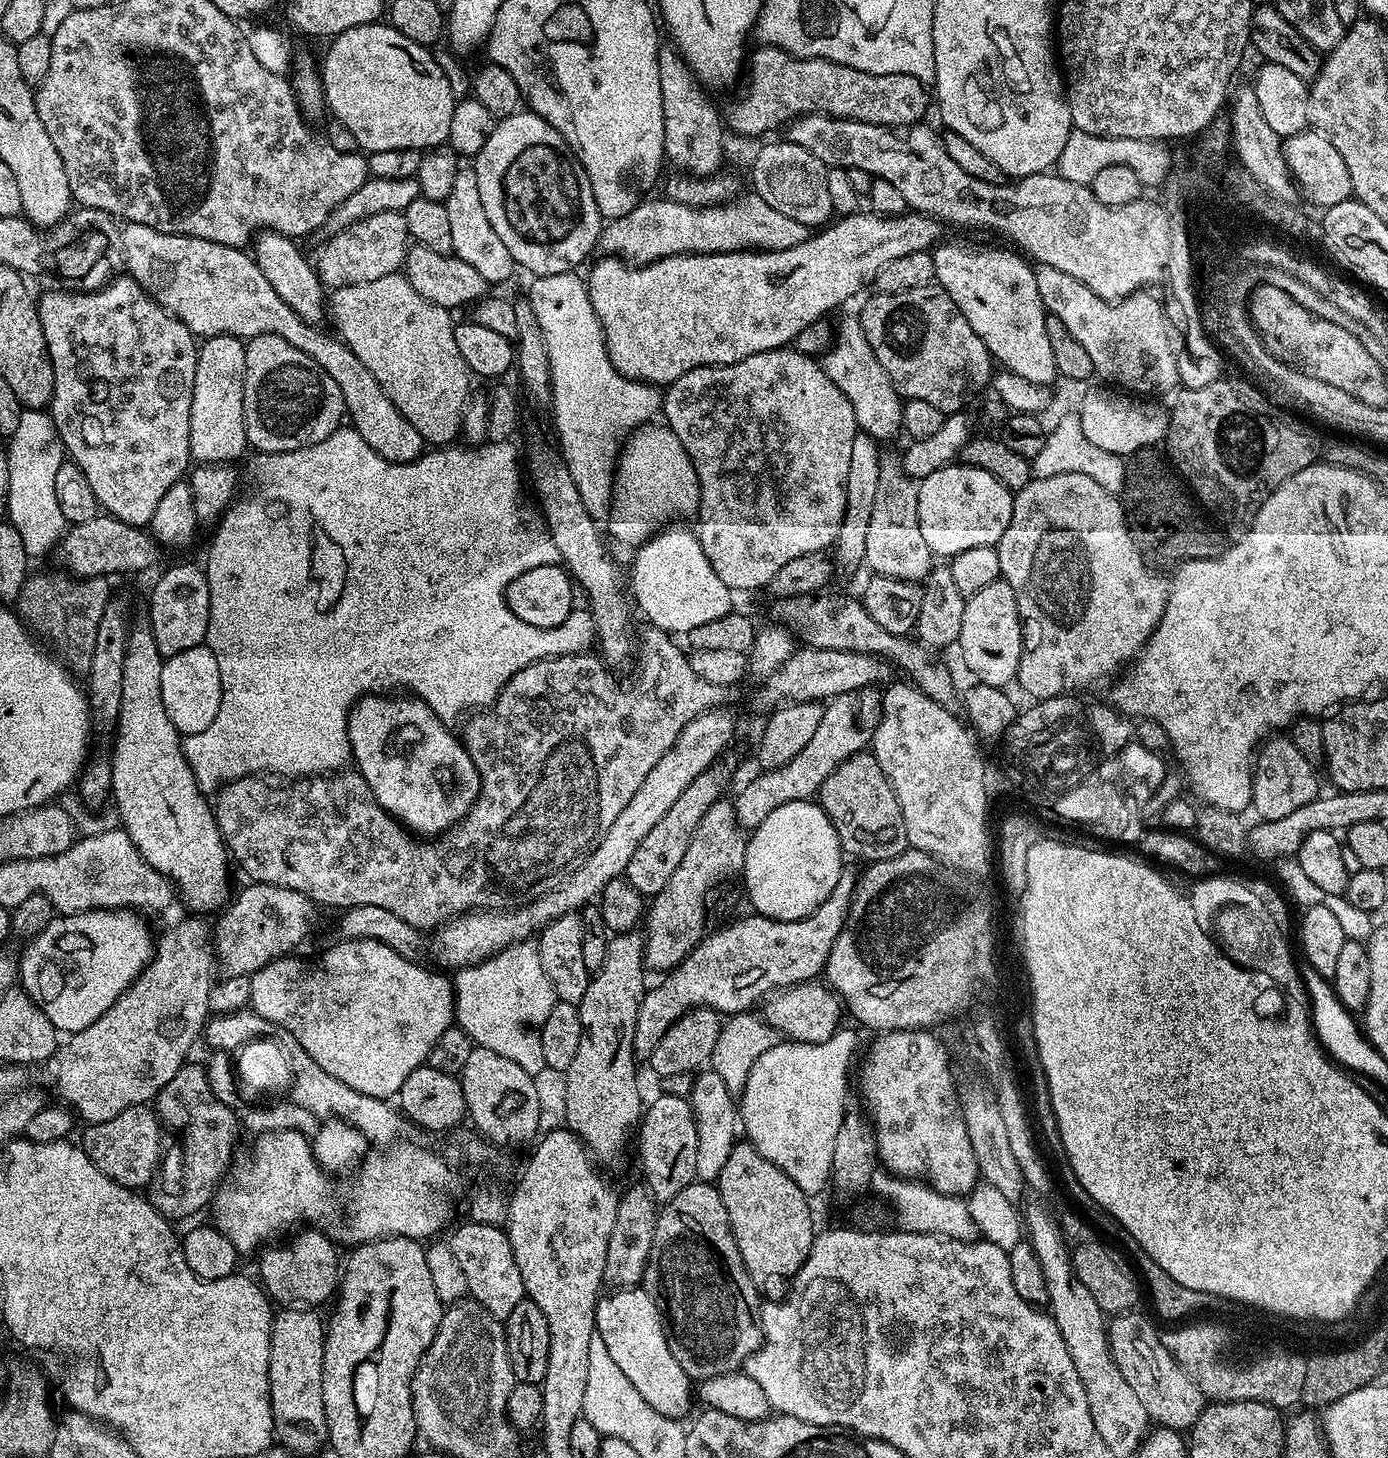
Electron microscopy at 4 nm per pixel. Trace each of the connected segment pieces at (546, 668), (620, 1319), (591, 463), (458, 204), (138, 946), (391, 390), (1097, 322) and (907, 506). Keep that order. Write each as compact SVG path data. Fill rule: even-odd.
M648 626L646 628L644 645L641 648L639 645L638 648L638 654L640 650L640 673L637 674L633 684L619 684L612 677L613 669L599 655L596 655L597 657L588 656L592 654L582 651L575 652L572 656L550 656L547 660L539 660L518 670L518 674L514 674L510 682L506 682L506 686L500 690L496 703L487 710L473 715L476 717L465 726L464 736L462 732L462 743L480 775L480 796L463 821L443 838L435 842L425 842L409 832L400 821L395 820L377 802L370 786L359 771L340 770L335 774L296 778L285 783L288 784L285 788L271 788L264 781L267 779L253 774L244 777L243 780L227 781L214 796L216 825L224 835L224 844L228 847L231 859L235 863L236 860L240 863L240 868L248 875L249 881L270 886L286 886L286 890L298 890L298 894L306 894L306 898L310 898L317 906L325 904L328 908L340 908L339 910L358 906L382 906L382 910L390 910L390 914L402 918L402 922L406 922L417 930L439 929L453 916L462 916L465 912L473 910L518 908L535 900L537 896L543 896L546 888L540 883L550 879L555 872L560 872L563 868L571 869L604 835L604 832L610 826L614 826L614 820L618 818L618 814L622 814L622 810L626 810L626 804L630 802L630 798L634 798L638 786L646 782L646 774L650 774L650 770L658 766L662 754L666 754L666 750L674 746L678 734L682 734L687 724L704 712L709 712L711 708L719 708L729 703L727 701L728 692L730 692L729 685L706 682L706 678L696 673L691 659L686 652L684 656L683 650L672 641L675 639L669 633L664 632L660 627Z
M644 1286L616 1290L611 1294L613 1296L597 1299L595 1335L602 1338L610 1358L614 1358L614 1366L626 1374L628 1381L655 1412L669 1418L683 1417L692 1396L694 1400L694 1392L688 1389L690 1377L676 1360L670 1339L664 1333L662 1308L660 1312L655 1298Z
M579 271L562 274L546 274L537 276L531 282L527 299L532 302L532 309L538 318L538 326L542 326L546 338L546 354L550 358L550 382L552 383L552 402L550 413L556 423L558 451L565 462L571 465L574 482L578 494L600 492L600 504L592 500L590 515L597 522L609 519L610 505L614 491L614 457L618 452L616 439L620 435L631 433L637 426L643 426L653 419L652 416L661 411L662 392L657 385L646 384L643 380L632 380L622 375L610 362L610 354L606 350L604 331L598 322L598 314L588 297L588 285Z
M460 166L454 174L454 184L450 189L447 200L444 201L446 214L450 217L450 234L454 237L453 253L474 266L482 278L486 278L489 286L496 286L503 280L508 280L514 271L510 250L498 238L494 226L490 226L490 218L486 218L486 210L482 206L482 197L478 194L478 178L475 167Z
M96 908L92 912L75 912L73 916L60 914L50 922L50 926L46 926L46 930L42 930L42 934L38 934L30 941L25 947L28 949L23 949L20 957L19 983L24 991L28 993L30 999L44 1011L46 1018L50 1018L50 1022L56 1027L57 1033L71 1034L81 1032L86 1030L86 1026L98 1022L98 1018L102 1018L102 1014L106 1014L106 1010L110 1010L110 1006L114 1006L117 998L140 977L140 973L144 971L144 967L149 964L154 955L154 935L152 936L147 922L143 919L147 920L143 915L137 914L132 910L109 910L107 908Z
M393 274L374 278L374 282L331 289L330 320L331 316L340 331L339 339L378 378L378 386L398 406L406 422L429 445L451 445L461 431L470 379L466 358L462 358L458 342L454 342L453 313L422 298L407 276Z
M1045 264L1036 268L1036 281L1045 309L1062 318L1062 326L1082 342L1097 377L1109 380L1104 382L1128 394L1168 392L1177 387L1180 378L1178 357L1172 349L1168 320L1158 297L1133 294L1119 302L1109 302L1078 282L1078 278L1070 278L1070 274Z
M885 455L880 461L878 492L874 494L874 514L870 514L870 527L866 530L864 563L877 576L922 582L934 563L930 546L922 539L922 526L918 526L917 485L904 471L899 459Z

